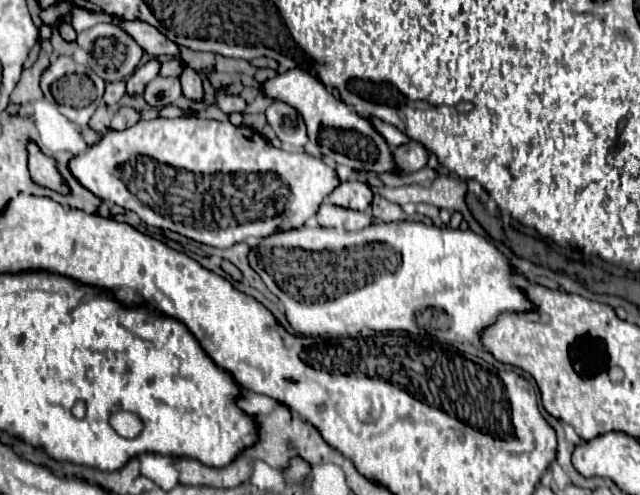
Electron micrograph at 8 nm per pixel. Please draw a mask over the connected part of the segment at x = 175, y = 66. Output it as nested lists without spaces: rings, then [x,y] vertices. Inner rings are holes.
[[[169,59],[169,61],[163,61],[163,65],[161,65],[161,75],[179,77],[181,71],[183,71],[183,61],[179,61],[179,59]]]

